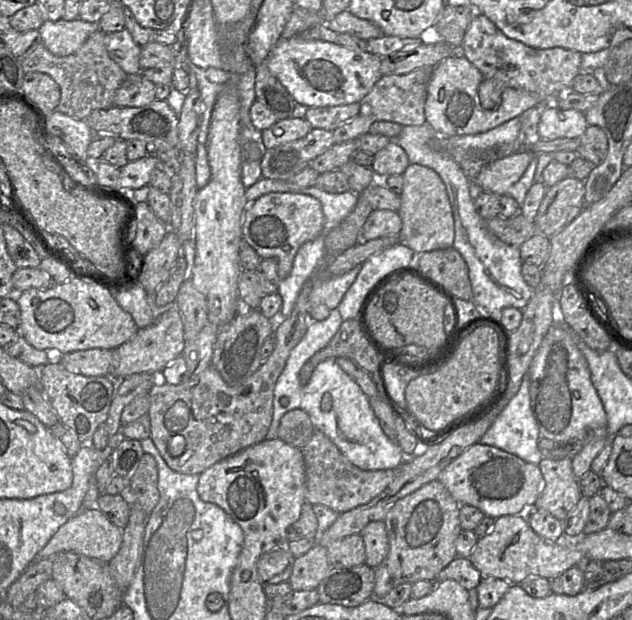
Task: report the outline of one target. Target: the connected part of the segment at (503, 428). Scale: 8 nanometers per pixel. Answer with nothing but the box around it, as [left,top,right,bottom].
[479,370,543,465]

